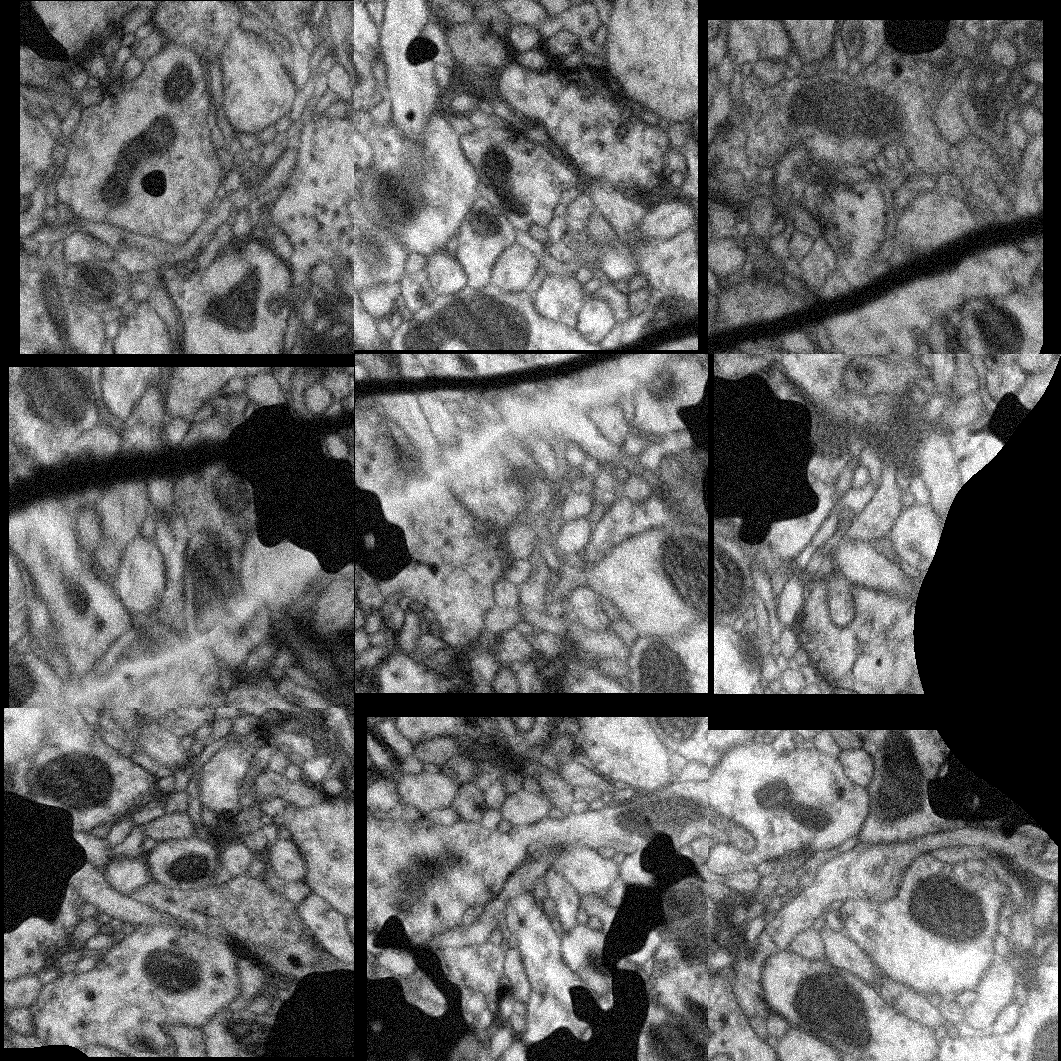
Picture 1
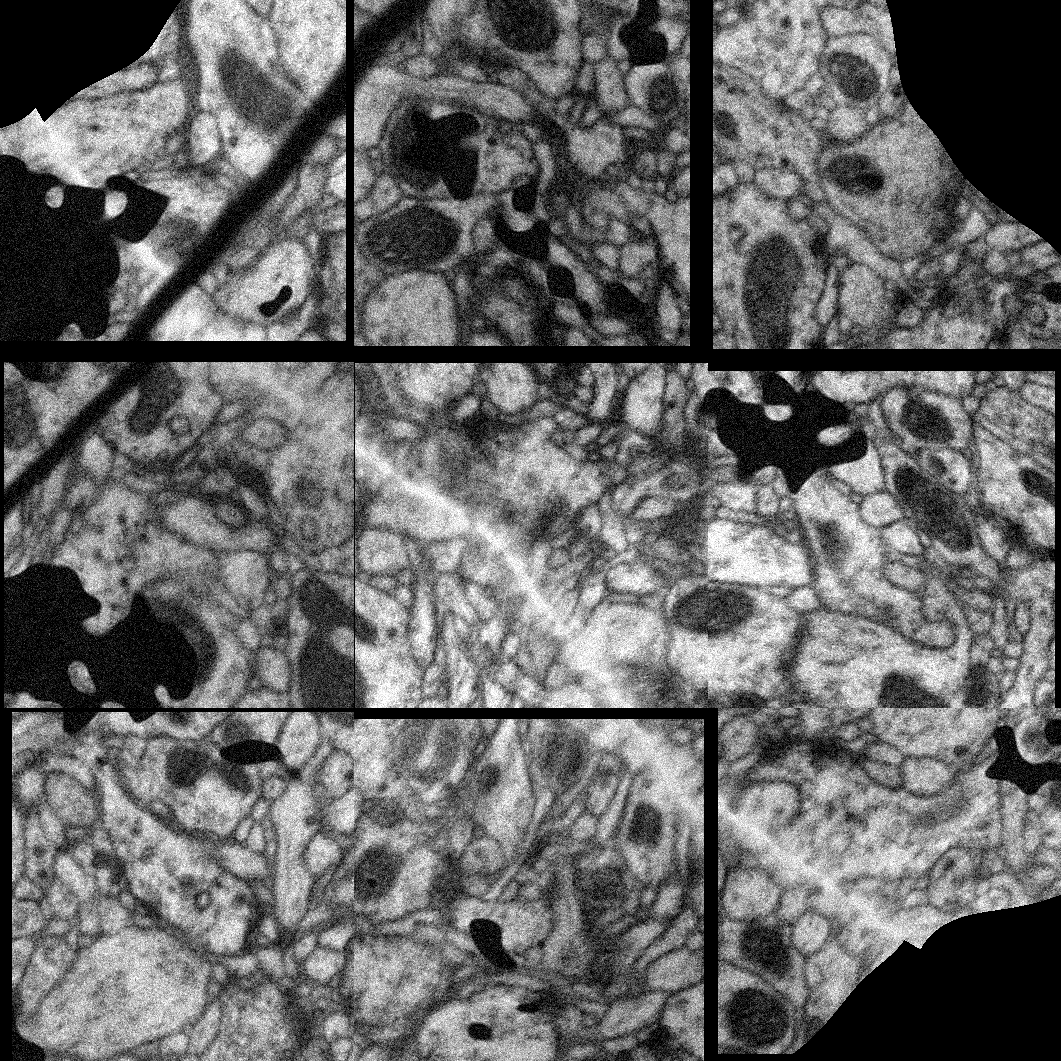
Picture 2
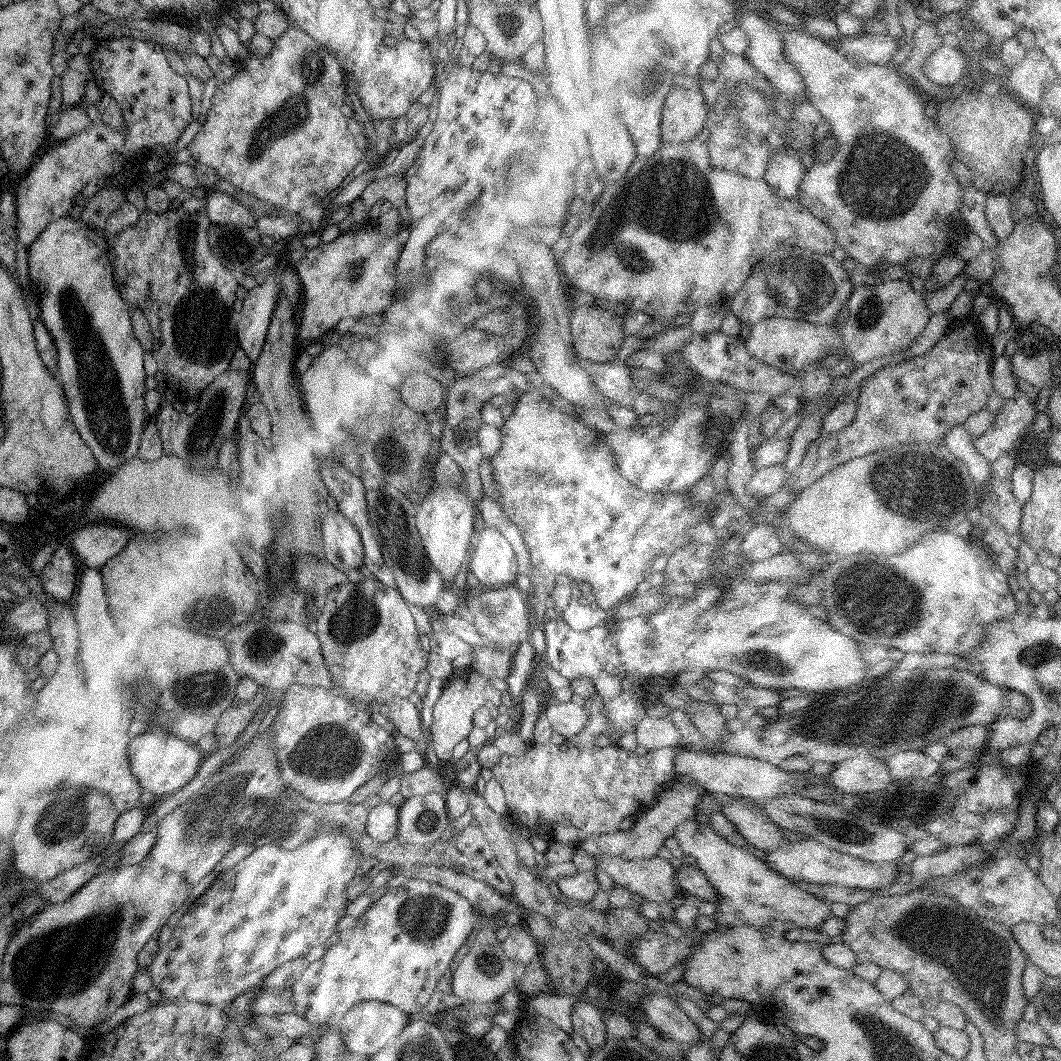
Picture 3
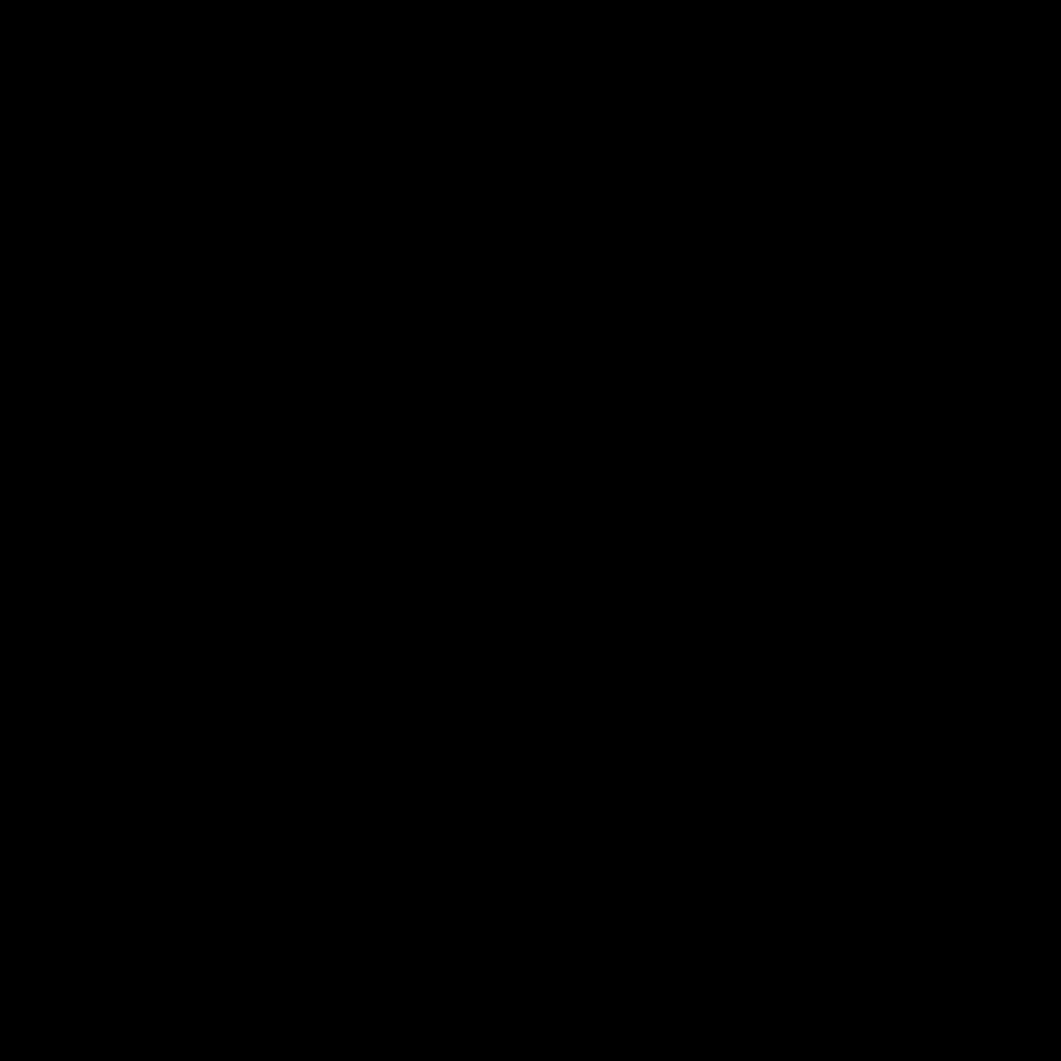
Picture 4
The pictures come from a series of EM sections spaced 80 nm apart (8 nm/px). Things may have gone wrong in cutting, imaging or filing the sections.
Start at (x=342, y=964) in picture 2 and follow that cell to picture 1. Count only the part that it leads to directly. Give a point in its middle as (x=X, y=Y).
(x=725, y=258)

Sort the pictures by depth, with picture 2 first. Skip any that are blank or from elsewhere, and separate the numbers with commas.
2, 1, 3

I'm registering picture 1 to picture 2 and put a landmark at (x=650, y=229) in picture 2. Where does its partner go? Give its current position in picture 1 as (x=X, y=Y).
(x=303, y=800)

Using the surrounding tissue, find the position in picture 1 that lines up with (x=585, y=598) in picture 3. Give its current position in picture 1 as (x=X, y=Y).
(x=426, y=627)

